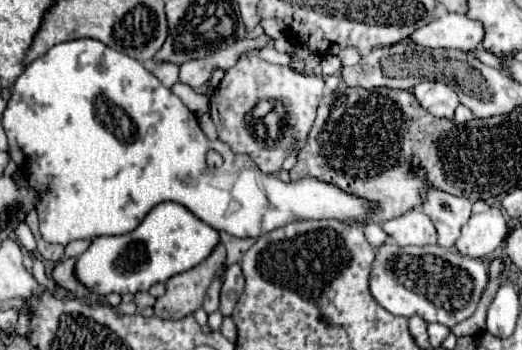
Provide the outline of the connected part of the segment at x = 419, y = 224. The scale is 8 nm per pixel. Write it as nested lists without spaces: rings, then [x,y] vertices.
[[[410,210],[382,224],[384,232],[400,246],[436,244],[436,230],[422,210]]]

